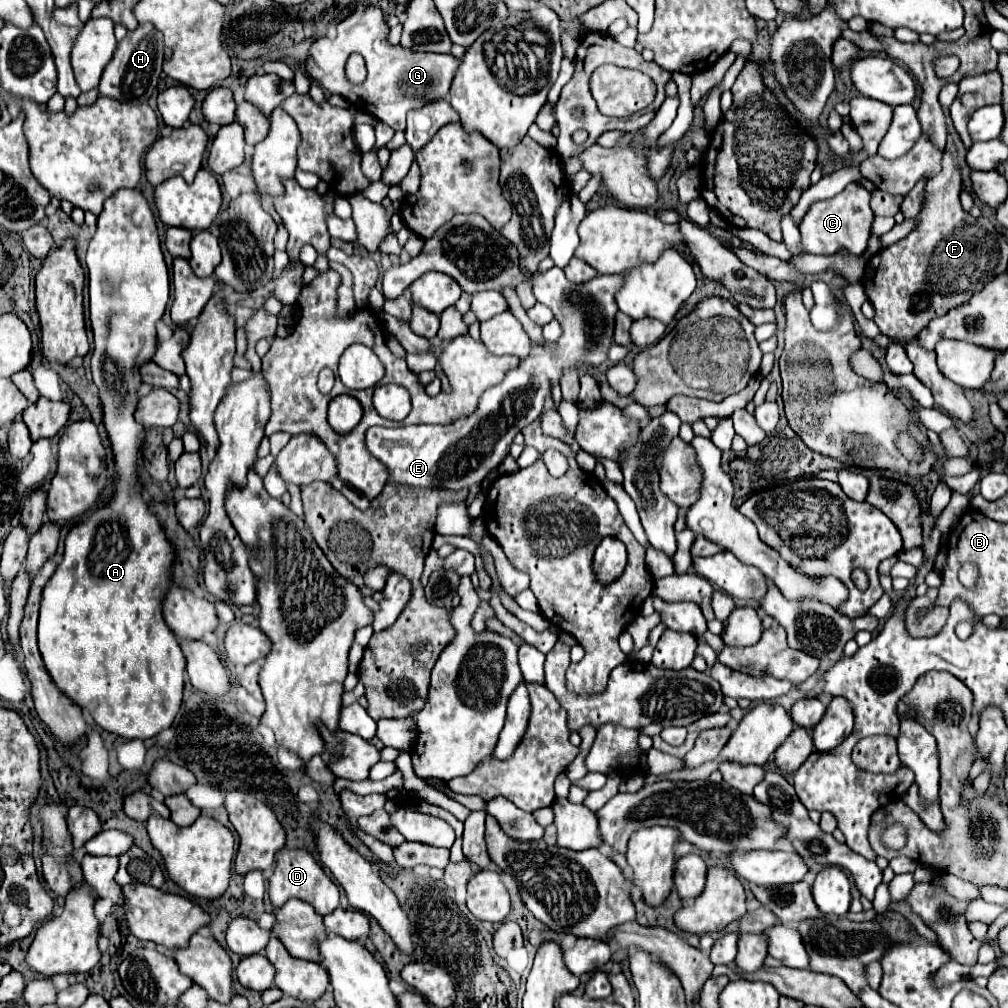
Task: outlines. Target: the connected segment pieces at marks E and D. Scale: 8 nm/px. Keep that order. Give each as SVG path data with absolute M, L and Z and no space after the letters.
M553 267L533 281L533 295L539 303L547 305L555 319L561 323L563 335L551 343L533 343L531 351L525 359L519 361L519 365L505 373L503 381L483 391L479 397L477 411L473 411L469 417L459 417L453 423L447 425L409 425L409 427L371 427L365 435L365 445L369 453L379 459L389 469L389 481L407 489L471 489L473 485L479 485L493 469L497 469L503 459L507 457L507 449L511 447L515 435L539 419L547 395L551 395L551 389L559 385L565 371L577 371L579 365L591 365L599 367L607 359L607 351L613 345L613 329L615 329L615 293L621 287L621 275L597 275L595 279L589 279L585 283L571 283L563 269Z
M283 847L281 851L277 851L275 859L277 859L277 865L275 865L275 871L273 871L271 879L269 879L269 897L271 897L273 907L281 907L287 899L297 897L297 899L307 901L309 905L313 905L313 909L319 915L327 915L339 905L337 885L325 875L323 867L315 861L315 857L309 851Z

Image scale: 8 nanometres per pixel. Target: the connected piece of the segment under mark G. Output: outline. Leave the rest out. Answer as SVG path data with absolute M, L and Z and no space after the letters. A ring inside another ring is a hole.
M365 7L363 13L351 13L337 25L337 35L333 39L325 37L313 43L305 69L309 77L329 93L343 95L357 111L369 113L399 131L405 129L405 115L409 109L417 109L429 101L447 97L453 75L461 61L453 55L413 53L401 45L393 47L385 43L387 31L385 15L379 7ZM355 51L363 55L367 63L367 79L361 85L351 85L345 79L345 61Z

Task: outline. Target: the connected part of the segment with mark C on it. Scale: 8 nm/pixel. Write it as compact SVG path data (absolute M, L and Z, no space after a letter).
M849 183L839 195L827 201L813 203L799 225L801 245L797 255L807 255L807 253L833 255L841 249L861 255L867 249L867 239L871 235L871 225L873 225L873 211L869 207L869 199L871 199L869 191L865 191L857 183Z

